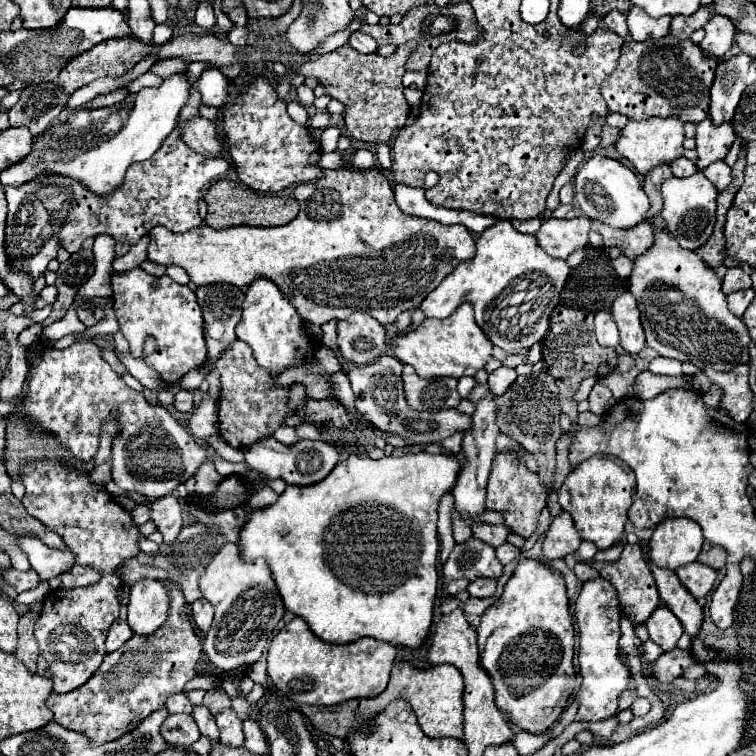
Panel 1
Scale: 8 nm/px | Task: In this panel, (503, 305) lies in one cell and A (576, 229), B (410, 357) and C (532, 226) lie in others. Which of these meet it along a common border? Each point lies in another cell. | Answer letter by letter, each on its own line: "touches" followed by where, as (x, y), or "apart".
A: touches (545, 250)
B: touches (473, 316)
C: touches (518, 230)

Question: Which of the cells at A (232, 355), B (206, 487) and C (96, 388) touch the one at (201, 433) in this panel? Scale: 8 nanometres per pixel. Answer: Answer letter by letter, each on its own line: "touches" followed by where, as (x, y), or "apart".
A: touches (217, 416)
B: apart
C: touches (191, 433)

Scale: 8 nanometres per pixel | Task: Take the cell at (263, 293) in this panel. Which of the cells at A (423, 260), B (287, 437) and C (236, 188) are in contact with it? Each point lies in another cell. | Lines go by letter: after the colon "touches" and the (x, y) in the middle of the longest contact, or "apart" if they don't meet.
A: touches (282, 293)
B: apart
C: apart

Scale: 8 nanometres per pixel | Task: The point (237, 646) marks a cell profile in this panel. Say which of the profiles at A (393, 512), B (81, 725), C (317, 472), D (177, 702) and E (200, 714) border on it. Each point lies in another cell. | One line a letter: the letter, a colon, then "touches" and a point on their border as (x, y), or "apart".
A: touches (269, 570)
B: touches (202, 645)
C: apart
D: apart
E: apart

